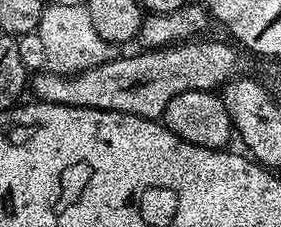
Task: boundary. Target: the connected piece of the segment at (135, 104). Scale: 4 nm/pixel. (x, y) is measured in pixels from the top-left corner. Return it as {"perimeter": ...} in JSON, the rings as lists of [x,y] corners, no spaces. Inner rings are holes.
{"perimeter":[[[215,40],[212,44],[187,42],[158,50],[139,50],[136,56],[116,55],[101,66],[93,66],[75,76],[39,70],[30,77],[29,92],[36,101],[78,108],[96,108],[159,120],[164,110],[182,92],[215,92],[240,75],[239,52],[234,43]]]}

